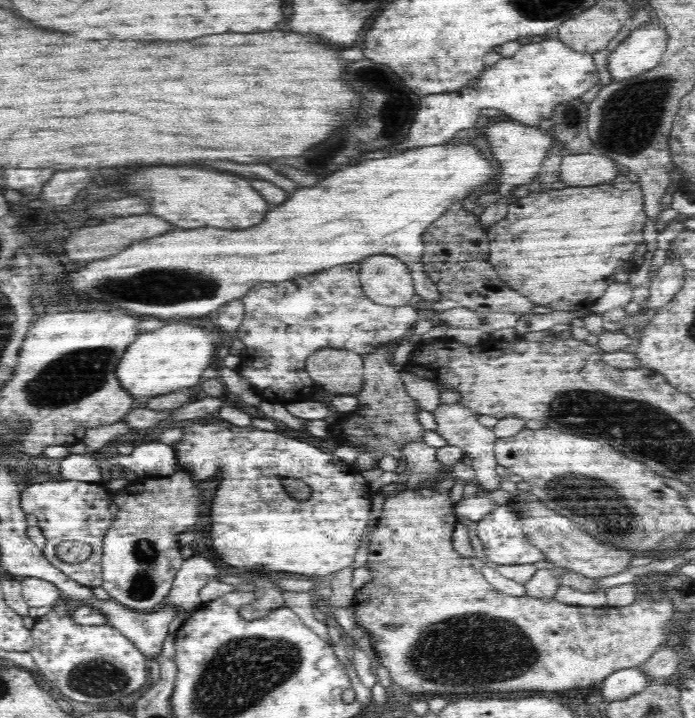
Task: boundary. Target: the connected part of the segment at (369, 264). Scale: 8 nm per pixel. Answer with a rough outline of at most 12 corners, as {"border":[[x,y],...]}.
{"border":[[392,255],[360,260],[364,294],[382,306],[410,304],[411,272]]}

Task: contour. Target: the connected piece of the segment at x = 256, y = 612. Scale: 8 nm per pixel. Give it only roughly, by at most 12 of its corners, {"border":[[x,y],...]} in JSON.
{"border":[[260,576],[254,602],[238,611],[246,620],[285,607],[283,590],[272,576]]}

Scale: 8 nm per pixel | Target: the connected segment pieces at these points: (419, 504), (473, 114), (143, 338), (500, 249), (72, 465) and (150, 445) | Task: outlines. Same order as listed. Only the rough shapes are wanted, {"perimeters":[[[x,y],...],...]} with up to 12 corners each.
{"perimeters":[[[450,490],[386,498],[353,611],[402,695],[584,688],[670,599],[512,596]],[[524,40],[457,92],[420,98],[398,148],[444,145],[496,109],[538,126],[598,80],[590,53]],[[178,322],[142,332],[116,368],[132,398],[200,382],[216,344]],[[622,173],[529,193],[487,261],[538,306],[591,304],[648,217]],[[70,453],[59,458],[64,480],[101,482],[100,458]],[[151,441],[132,454],[104,458],[114,475],[130,469],[138,477],[178,471],[172,446]]]}

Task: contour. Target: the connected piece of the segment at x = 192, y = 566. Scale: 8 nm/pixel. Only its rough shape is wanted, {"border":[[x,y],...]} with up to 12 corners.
{"border":[[184,559],[166,598],[177,614],[197,609],[217,577],[209,559]]}

